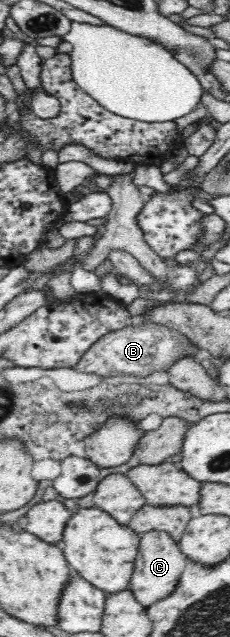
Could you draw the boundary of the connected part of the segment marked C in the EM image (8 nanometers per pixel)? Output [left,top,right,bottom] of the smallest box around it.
[129,530,189,609]

